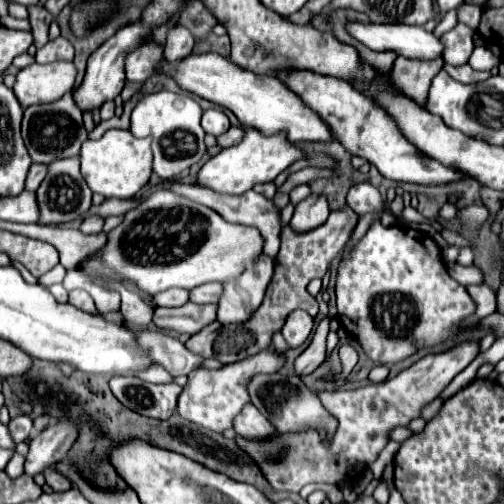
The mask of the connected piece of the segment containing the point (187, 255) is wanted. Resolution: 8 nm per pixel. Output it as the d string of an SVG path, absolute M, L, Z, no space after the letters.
M160 189L160 191L152 193L148 199L144 199L144 203L140 203L140 207L128 211L124 215L124 221L108 233L106 245L100 251L96 251L88 263L84 263L80 267L90 277L94 273L100 273L100 275L116 279L116 281L130 279L138 285L138 289L142 289L150 295L156 295L170 287L192 289L192 287L198 287L202 283L210 283L210 281L222 283L222 281L234 279L234 277L242 275L248 265L256 263L256 259L262 253L262 247L264 247L264 239L256 227L230 223L230 221L222 219L216 211L212 211L210 207L202 207L200 203L172 195L166 189Z

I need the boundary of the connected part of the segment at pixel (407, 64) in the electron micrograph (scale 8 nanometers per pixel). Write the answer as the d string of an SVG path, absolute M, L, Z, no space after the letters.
M398 57L394 61L394 69L390 81L410 99L424 105L428 97L428 87L432 77L442 69L444 61L440 57L424 61L424 59L406 59Z

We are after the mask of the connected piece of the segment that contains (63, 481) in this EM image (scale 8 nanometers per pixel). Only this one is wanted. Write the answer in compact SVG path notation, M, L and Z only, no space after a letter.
M48 471L46 473L46 483L54 489L54 491L68 491L68 489L72 489L72 483L64 477L64 475L60 475L58 471Z

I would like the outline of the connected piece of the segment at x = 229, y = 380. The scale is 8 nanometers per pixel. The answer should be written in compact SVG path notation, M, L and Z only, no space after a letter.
M262 349L256 355L244 357L236 363L222 365L220 369L192 371L188 375L186 387L182 389L178 397L178 415L210 431L224 433L226 429L232 427L232 421L242 411L242 407L250 403L250 395L248 395L250 381L248 379L252 379L252 375L258 375L258 373L276 373L278 369L282 369L284 363L286 363L286 355L280 355L274 349Z

